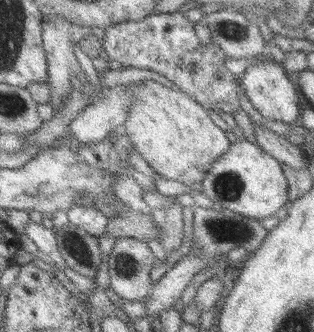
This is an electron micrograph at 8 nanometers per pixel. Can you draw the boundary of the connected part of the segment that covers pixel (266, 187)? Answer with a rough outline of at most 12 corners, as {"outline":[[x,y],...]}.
{"outline":[[244,138],[205,173],[212,206],[251,220],[289,203],[278,160]]}

